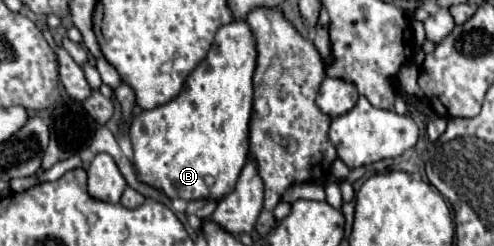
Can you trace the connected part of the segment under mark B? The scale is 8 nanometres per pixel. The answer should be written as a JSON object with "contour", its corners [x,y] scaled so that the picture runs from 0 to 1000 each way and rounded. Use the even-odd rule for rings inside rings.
{"contour":[[[468,89],[447,106],[435,171],[411,252],[379,317],[366,382],[346,415],[310,447],[289,447],[265,496],[261,553],[269,585],[269,683],[277,732],[330,772],[334,797],[370,813],[435,813],[443,821],[484,724],[492,667],[504,626],[504,480],[512,447],[512,285],[516,285],[516,163],[500,89]]]}

